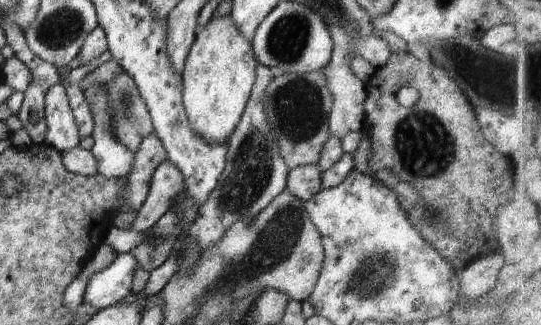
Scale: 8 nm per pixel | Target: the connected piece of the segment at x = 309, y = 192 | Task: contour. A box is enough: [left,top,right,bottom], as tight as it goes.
[286,164,322,202]

